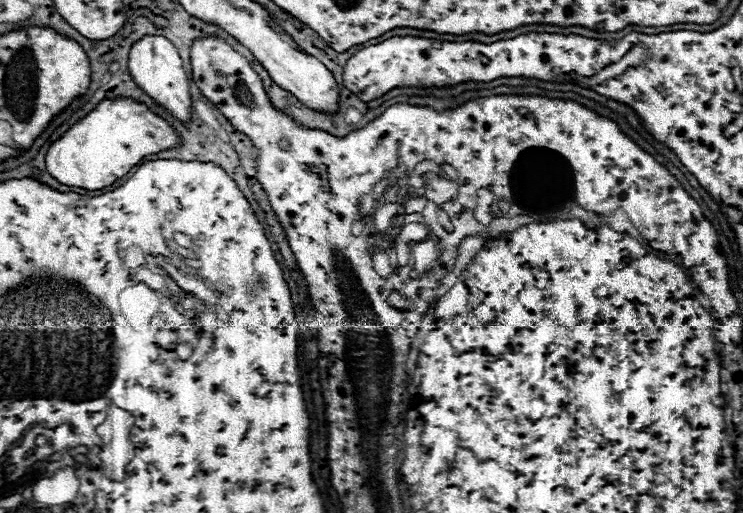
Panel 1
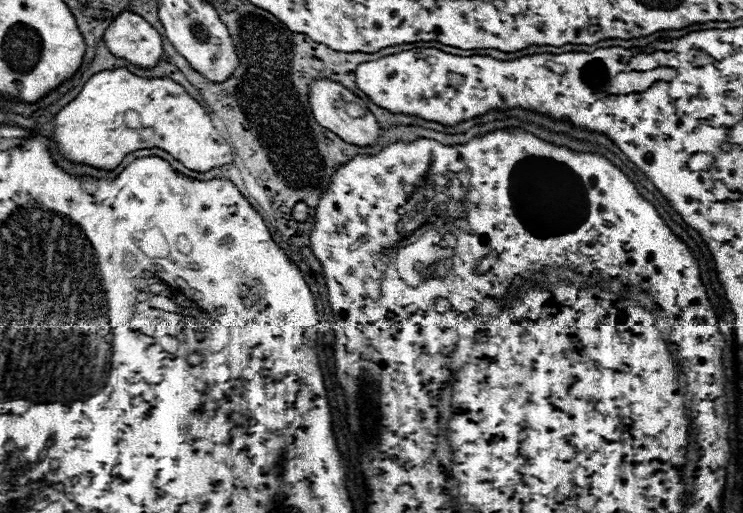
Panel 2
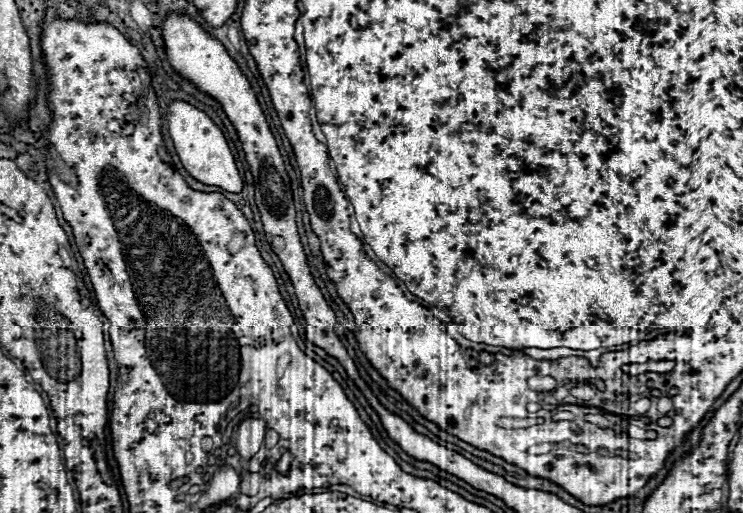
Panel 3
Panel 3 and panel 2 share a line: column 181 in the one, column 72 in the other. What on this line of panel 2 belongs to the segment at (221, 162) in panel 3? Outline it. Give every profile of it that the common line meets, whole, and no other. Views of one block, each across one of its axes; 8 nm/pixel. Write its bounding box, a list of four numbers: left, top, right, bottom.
[52,68,234,172]

